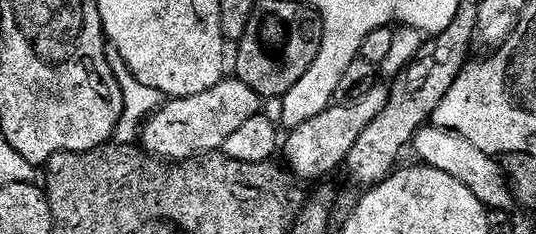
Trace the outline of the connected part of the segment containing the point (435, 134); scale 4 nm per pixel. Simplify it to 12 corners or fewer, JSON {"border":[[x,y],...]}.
{"border":[[446,128],[417,131],[422,165],[459,178],[494,212],[514,211],[504,167]]}

